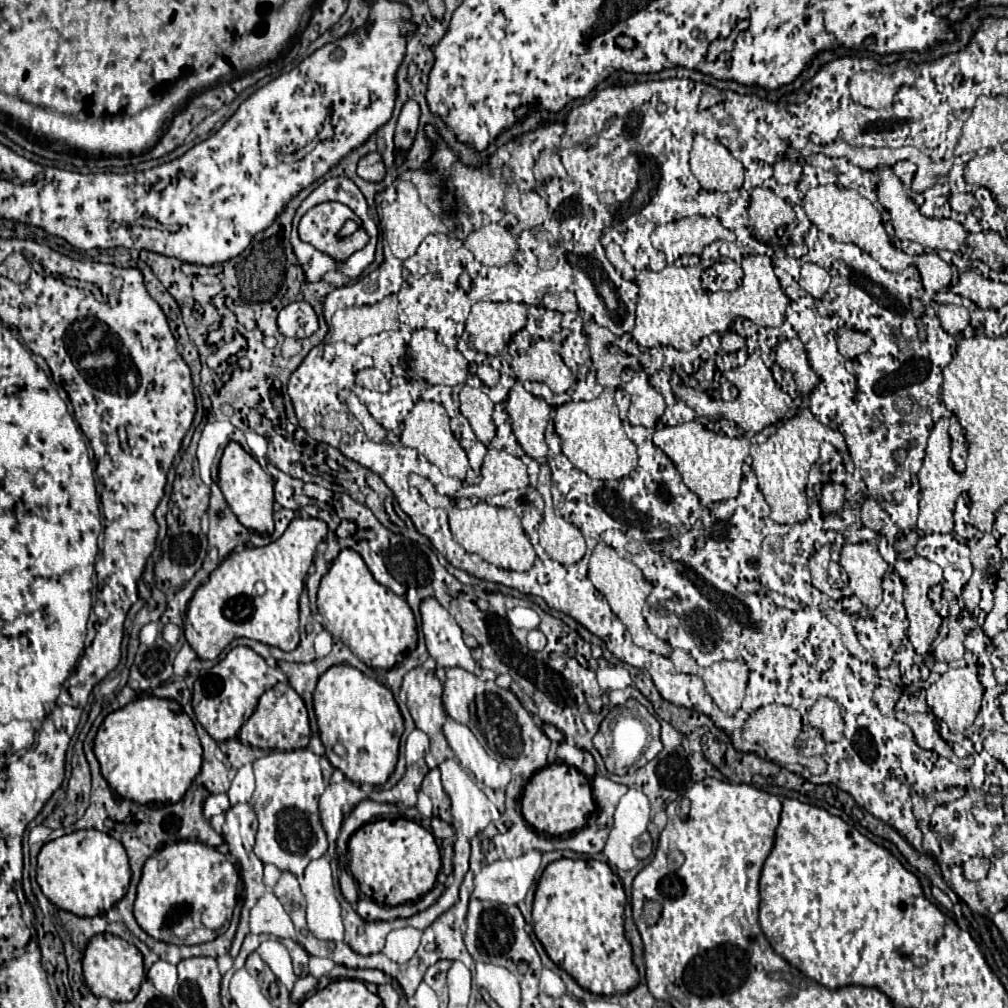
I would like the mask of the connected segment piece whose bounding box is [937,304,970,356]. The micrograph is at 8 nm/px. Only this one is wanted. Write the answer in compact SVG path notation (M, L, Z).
M941 304L937 311L937 315L942 328L947 333L950 333L949 335L943 331L945 336L949 336L949 356L951 356L951 350L954 349L954 354L956 352L956 340L958 340L954 337L970 325L969 311L963 306Z

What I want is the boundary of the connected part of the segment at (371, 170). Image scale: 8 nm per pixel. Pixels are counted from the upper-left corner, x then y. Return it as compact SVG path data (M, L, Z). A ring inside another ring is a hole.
M373 152L373 154L367 154L365 158L361 158L359 160L359 176L367 182L381 182L385 178L381 154Z

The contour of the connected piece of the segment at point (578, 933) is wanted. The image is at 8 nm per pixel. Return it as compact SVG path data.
M559 858L551 862L537 884L535 900L533 900L533 932L547 950L549 958L563 970L567 970L579 986L593 994L611 996L623 994L637 986L639 972L633 964L631 944L623 932L623 908L625 908L625 892L621 878L609 868L609 864L599 860L569 860Z

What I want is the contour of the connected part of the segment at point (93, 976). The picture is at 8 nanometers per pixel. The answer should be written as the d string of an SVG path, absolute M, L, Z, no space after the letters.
M109 932L95 934L89 940L87 950L83 954L83 976L85 976L85 982L87 982L89 990L97 998L103 996L103 998L109 998L111 1002L129 1002L137 996L139 986L145 978L143 956L133 944L125 942L119 936L113 936Z

